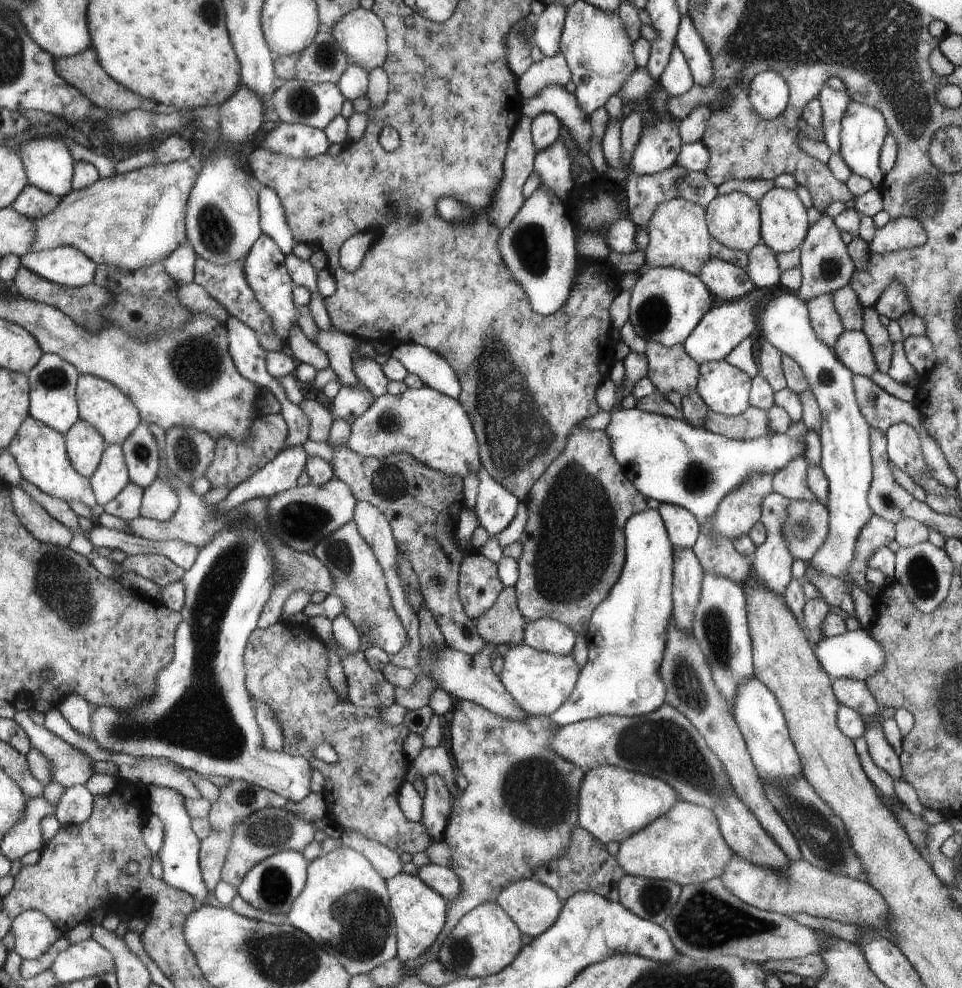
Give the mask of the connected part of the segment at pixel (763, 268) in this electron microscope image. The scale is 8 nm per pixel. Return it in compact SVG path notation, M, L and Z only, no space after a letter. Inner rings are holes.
M762 242L750 249L747 255L748 266L745 271L757 288L767 289L778 284L782 272L774 250Z

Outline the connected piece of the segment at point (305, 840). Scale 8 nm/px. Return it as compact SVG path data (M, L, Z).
M261 808L257 813L250 814L234 829L234 836L230 840L230 848L226 854L224 868L221 870L221 880L238 888L246 873L258 862L276 854L281 850L295 850L301 852L314 840L316 827L294 812L279 808Z

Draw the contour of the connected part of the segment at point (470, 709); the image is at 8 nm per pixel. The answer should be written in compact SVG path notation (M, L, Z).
M457 700L456 708L452 711L452 720L450 720L450 750L451 754L454 756L454 762L456 762L456 768L458 772L463 774L468 781L468 786L462 791L458 799L453 800L453 806L451 810L451 816L449 818L448 824L444 830L444 839L442 842L446 844L446 848L452 850L452 860L450 860L450 868L458 874L460 878L460 892L456 896L456 900L449 900L448 907L449 910L446 912L446 926L442 930L441 934L438 934L437 940L434 942L433 946L430 946L429 950L426 950L425 954L414 960L406 960L404 962L404 968L408 970L416 970L418 966L426 964L426 962L432 962L432 960L438 961L438 950L442 946L442 942L446 940L446 936L456 928L458 922L461 918L468 914L471 910L477 908L478 905L482 903L496 903L497 898L500 896L502 890L508 888L513 882L518 882L524 879L532 879L534 874L537 873L538 866L558 858L566 846L570 846L570 840L572 840L573 832L577 829L578 825L578 792L580 792L582 781L585 780L586 769L582 766L576 766L576 764L562 758L560 754L556 754L554 750L550 750L550 738L552 734L558 730L559 727L550 720L548 716L544 715L529 715L526 720L522 722L516 722L516 720L508 720L508 718L502 718L498 714L492 714L490 710L486 710L484 706L480 706L477 703L467 700Z

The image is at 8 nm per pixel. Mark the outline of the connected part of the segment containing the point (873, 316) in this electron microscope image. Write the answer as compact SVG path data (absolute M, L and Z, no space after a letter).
M865 307L864 326L862 332L869 337L870 346L873 347L874 360L877 363L878 371L887 374L891 366L893 356L893 342L890 340L887 326L880 322L880 316L876 307Z

